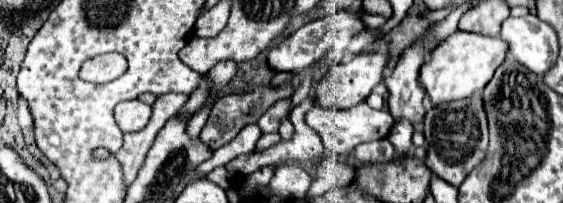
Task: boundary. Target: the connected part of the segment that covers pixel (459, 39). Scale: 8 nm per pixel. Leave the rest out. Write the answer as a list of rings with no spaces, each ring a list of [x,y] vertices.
[[[457,30],[429,54],[425,64],[421,66],[419,82],[431,96],[433,104],[441,104],[447,100],[467,98],[477,90],[483,90],[487,82],[493,78],[495,70],[503,64],[509,46],[499,36],[483,36],[475,32],[461,32]]]

